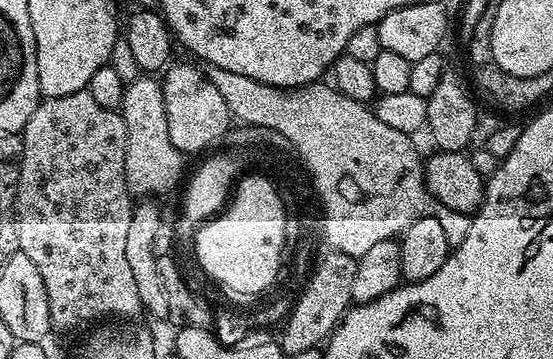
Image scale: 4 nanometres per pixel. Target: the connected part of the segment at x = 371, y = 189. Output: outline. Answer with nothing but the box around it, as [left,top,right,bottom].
[207,66,472,253]

